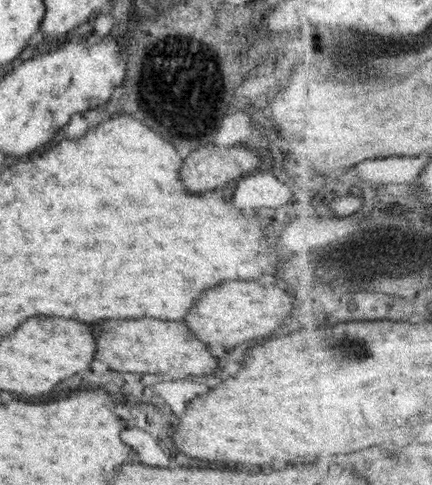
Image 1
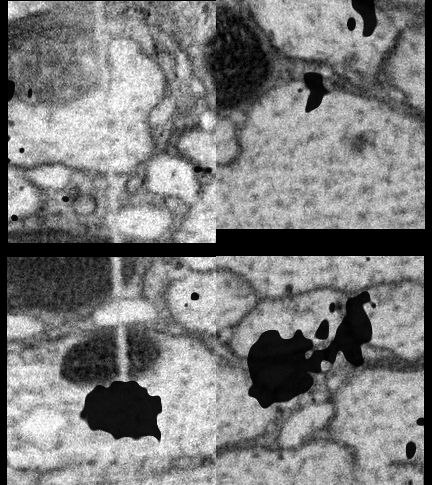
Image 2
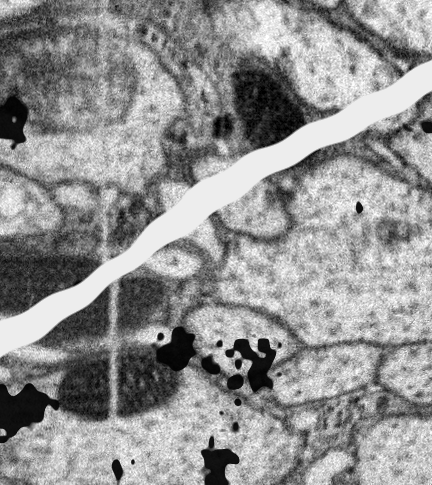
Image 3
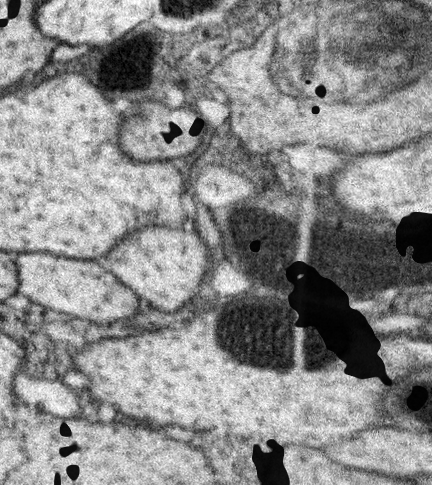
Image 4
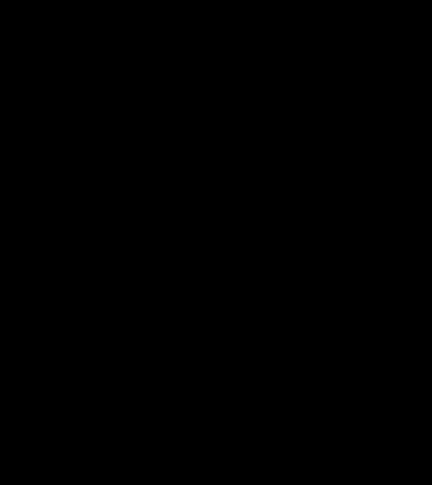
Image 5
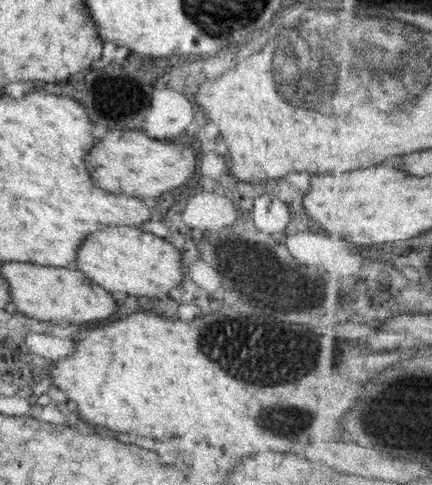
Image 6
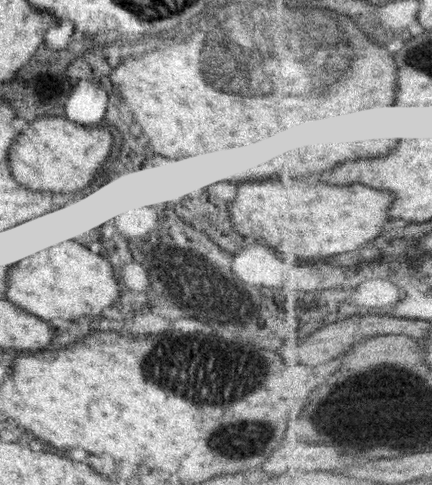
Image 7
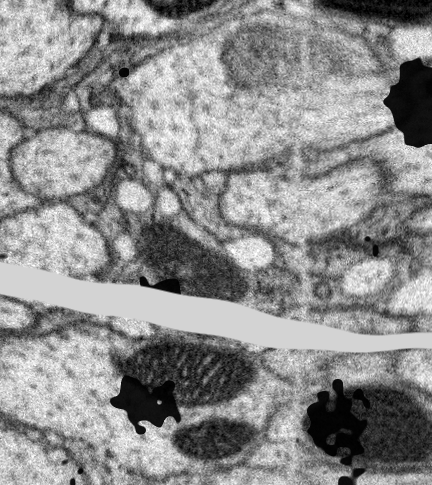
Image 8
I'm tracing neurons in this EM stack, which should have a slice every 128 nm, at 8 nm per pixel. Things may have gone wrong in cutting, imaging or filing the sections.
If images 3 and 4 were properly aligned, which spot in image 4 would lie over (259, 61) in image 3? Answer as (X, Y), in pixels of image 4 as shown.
(162, 18)

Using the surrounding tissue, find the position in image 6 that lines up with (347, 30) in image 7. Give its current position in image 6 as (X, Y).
(413, 48)

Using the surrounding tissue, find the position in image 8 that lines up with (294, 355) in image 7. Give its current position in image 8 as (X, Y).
(304, 361)

